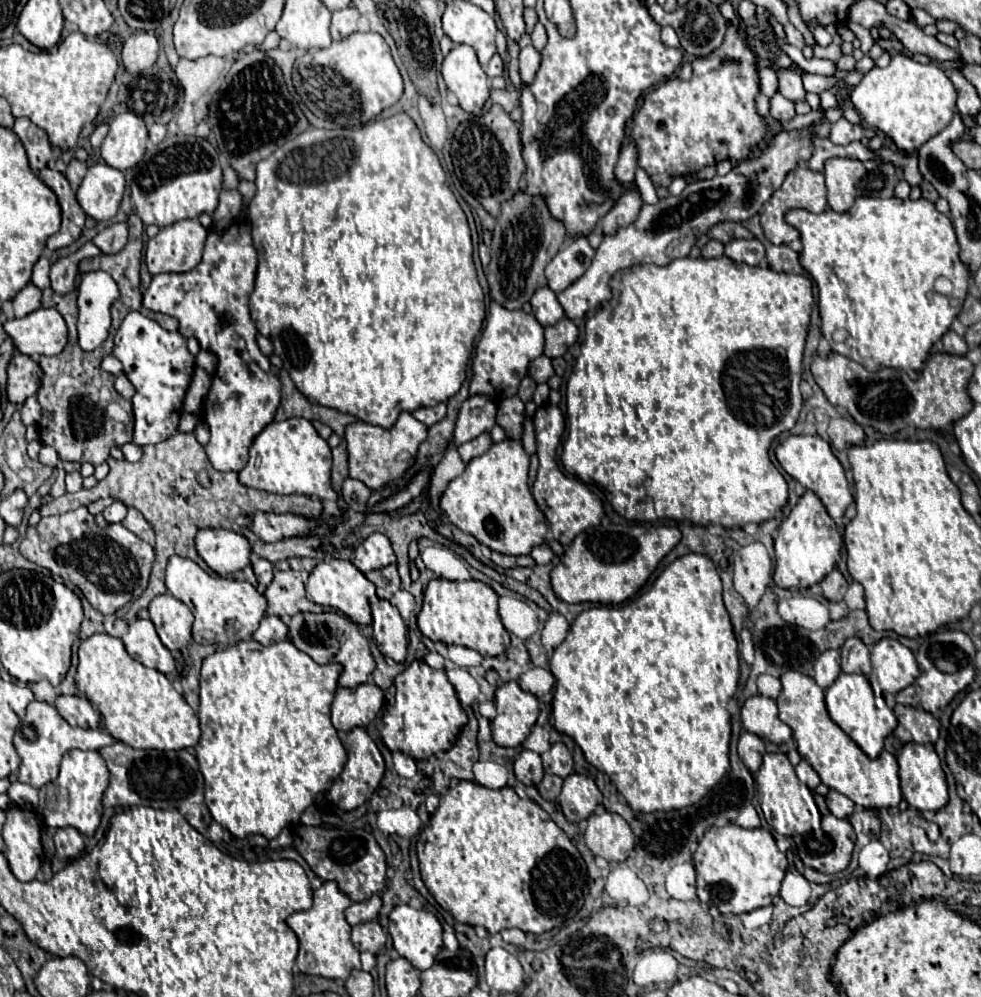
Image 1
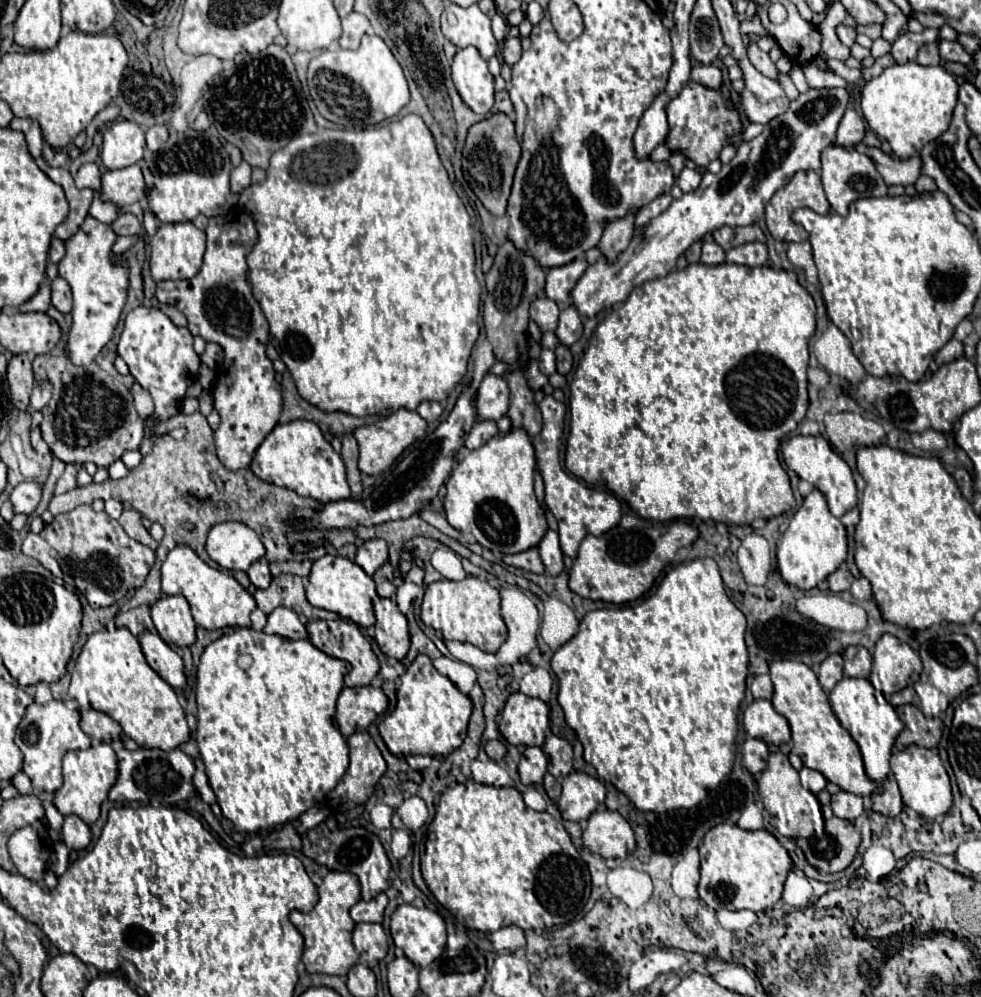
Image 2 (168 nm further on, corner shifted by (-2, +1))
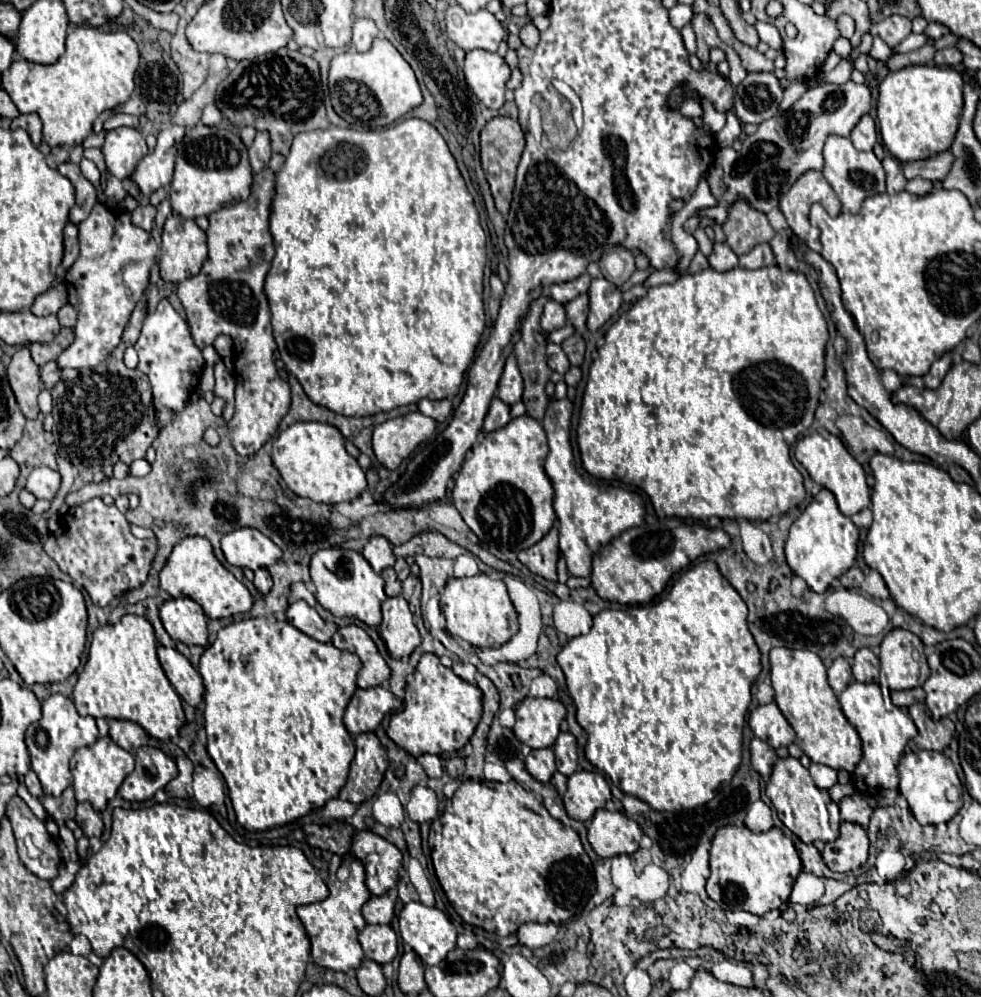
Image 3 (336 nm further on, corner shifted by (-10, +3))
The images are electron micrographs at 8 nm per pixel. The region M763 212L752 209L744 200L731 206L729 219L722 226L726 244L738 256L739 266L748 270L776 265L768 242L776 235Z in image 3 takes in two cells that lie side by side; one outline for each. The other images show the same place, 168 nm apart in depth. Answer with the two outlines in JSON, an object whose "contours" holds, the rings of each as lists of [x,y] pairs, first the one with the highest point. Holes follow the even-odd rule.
{"contours":[[[[744,200],[731,206],[729,219],[722,226],[726,244],[737,256],[747,254],[756,244],[768,243],[776,235],[774,228],[763,212],[752,209]]],[[[769,243],[756,244],[754,248],[747,251],[747,254],[738,256],[738,262],[741,268],[748,270],[776,265],[775,256]]]]}

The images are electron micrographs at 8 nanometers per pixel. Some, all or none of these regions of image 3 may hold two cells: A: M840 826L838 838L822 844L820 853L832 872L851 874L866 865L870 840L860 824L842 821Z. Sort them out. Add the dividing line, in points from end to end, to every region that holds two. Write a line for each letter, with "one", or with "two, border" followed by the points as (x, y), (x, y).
A: one

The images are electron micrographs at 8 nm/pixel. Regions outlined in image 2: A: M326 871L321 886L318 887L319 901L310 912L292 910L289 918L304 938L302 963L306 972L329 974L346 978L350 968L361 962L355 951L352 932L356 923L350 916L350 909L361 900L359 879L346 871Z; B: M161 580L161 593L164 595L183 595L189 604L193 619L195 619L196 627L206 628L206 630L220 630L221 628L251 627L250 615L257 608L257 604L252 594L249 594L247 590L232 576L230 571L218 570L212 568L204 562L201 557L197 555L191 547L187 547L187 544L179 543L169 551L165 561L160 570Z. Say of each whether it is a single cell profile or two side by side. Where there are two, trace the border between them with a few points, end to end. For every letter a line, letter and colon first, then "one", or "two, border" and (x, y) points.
A: one
B: one

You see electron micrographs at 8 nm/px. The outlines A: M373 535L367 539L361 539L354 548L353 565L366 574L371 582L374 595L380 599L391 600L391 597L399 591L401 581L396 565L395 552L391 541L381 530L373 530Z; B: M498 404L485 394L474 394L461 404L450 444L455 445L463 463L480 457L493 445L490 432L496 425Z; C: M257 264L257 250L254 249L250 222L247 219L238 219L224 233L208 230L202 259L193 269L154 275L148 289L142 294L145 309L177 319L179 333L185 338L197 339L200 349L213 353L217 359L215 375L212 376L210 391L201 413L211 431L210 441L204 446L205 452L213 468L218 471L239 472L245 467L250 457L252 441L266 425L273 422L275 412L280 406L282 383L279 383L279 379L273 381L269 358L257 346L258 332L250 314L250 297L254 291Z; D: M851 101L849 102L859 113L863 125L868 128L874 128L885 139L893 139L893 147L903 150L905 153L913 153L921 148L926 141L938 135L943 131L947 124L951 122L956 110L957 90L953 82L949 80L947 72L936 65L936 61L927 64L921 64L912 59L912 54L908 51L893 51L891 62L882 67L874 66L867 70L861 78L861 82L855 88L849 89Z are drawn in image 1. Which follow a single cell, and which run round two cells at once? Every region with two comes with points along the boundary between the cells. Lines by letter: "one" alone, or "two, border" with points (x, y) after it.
A: two, border (395, 564), (387, 564), (366, 574)
B: two, border (489, 432), (482, 432), (475, 438), (456, 447)
C: one
D: one

